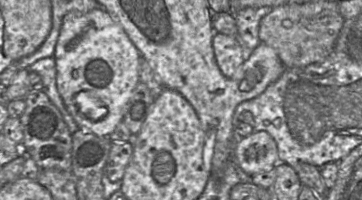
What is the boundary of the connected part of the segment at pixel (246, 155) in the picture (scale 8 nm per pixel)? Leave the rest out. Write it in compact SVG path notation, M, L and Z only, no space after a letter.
M265 131L242 138L236 145L235 155L237 164L249 176L269 171L279 162L276 142Z

